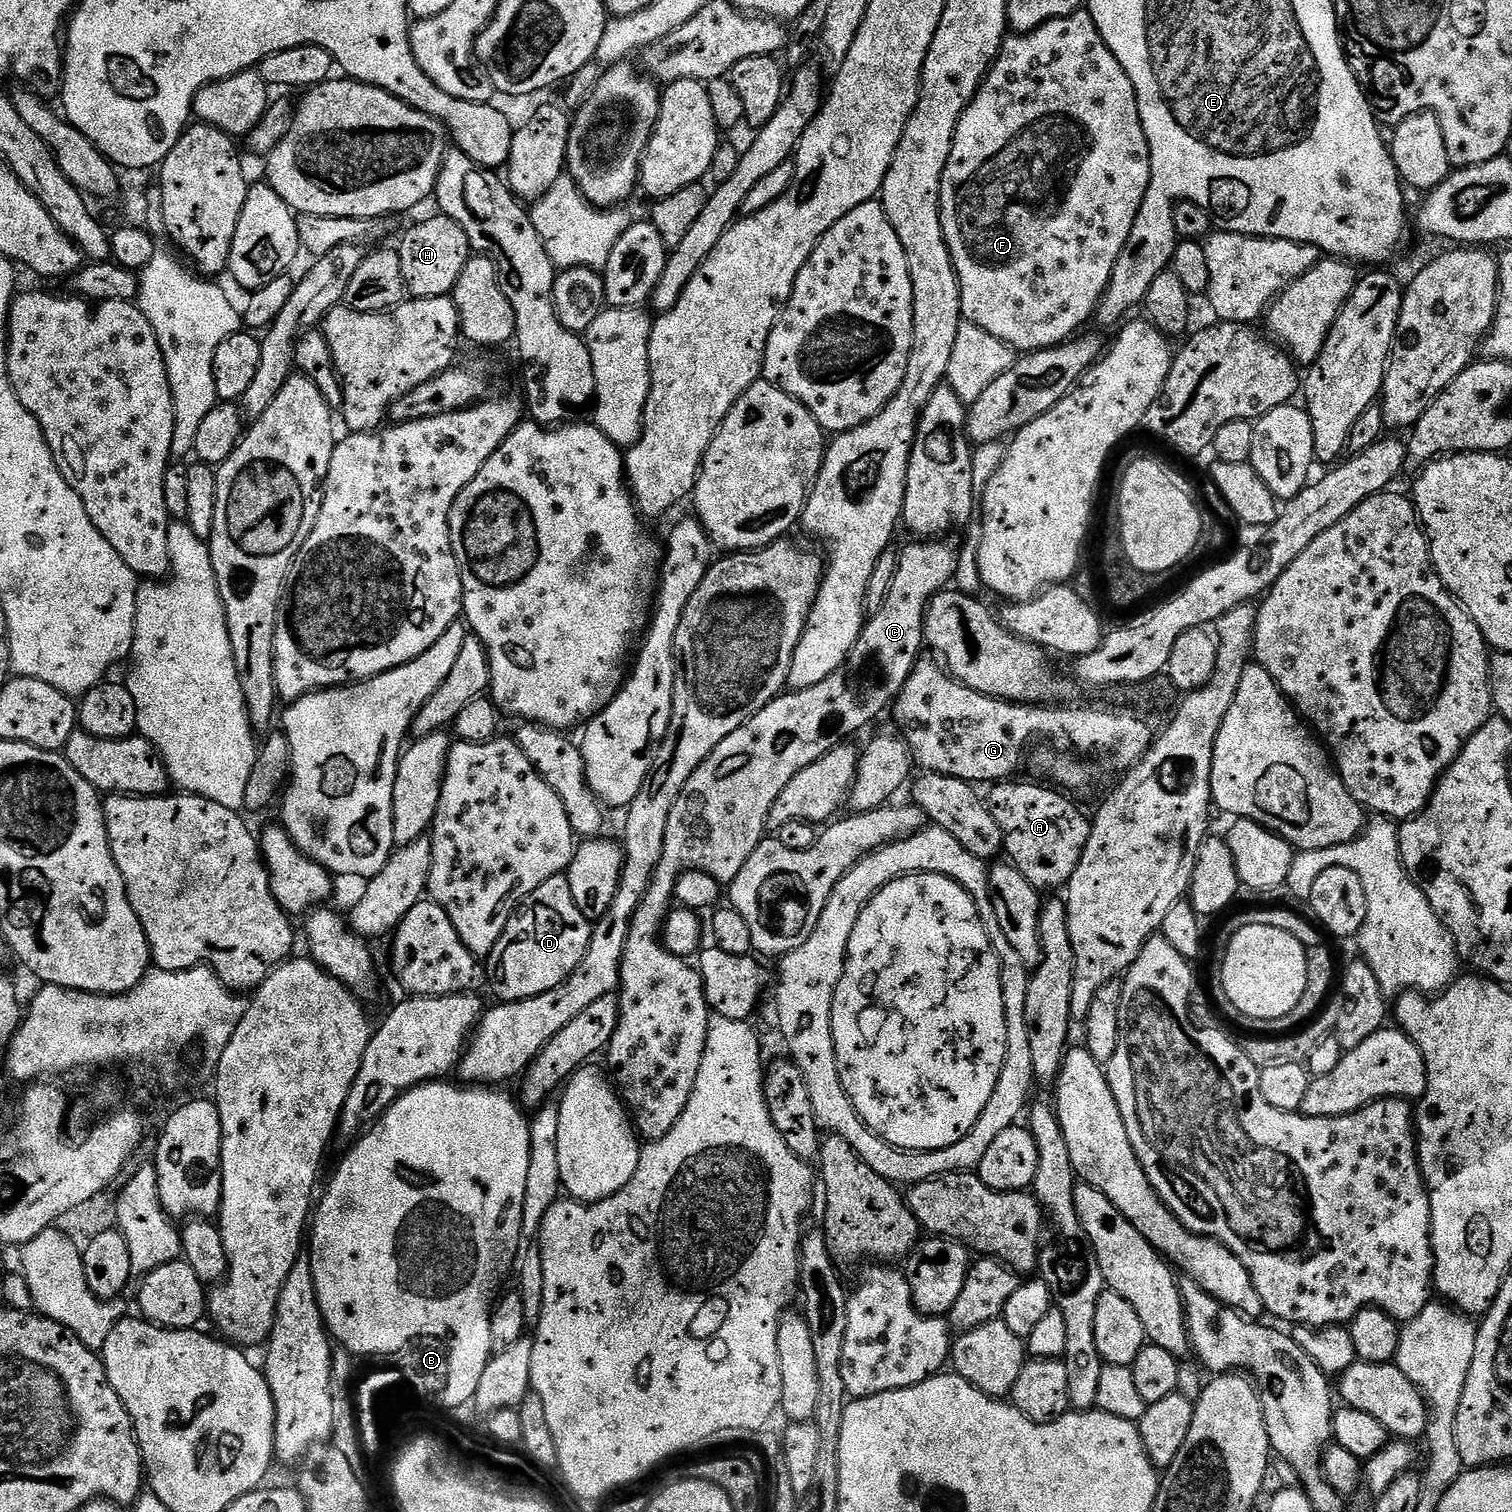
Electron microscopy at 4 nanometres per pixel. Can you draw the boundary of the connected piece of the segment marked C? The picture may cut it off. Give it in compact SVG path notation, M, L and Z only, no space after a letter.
M928 538L899 549L894 582L890 582L890 594L886 594L886 602L882 602L880 609L867 617L856 645L852 647L844 664L814 686L785 691L762 710L758 710L758 714L754 714L745 724L738 726L730 738L718 742L710 758L706 758L702 766L694 770L678 802L674 802L674 810L670 810L664 858L659 866L661 873L665 872L669 878L675 877L678 872L676 864L684 864L680 866L685 869L697 868L713 874L728 872L729 877L736 876L738 870L746 866L746 858L750 858L761 840L765 839L770 806L774 806L778 794L786 790L790 778L806 770L806 766L818 762L832 748L845 743L855 732L862 731L887 708L889 711L890 705L910 678L912 667L921 659L920 648L925 647L924 614L928 604L951 585L948 583L956 572L956 548L948 542L944 538Z

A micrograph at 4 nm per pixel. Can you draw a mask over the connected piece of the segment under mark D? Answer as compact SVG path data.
M561 874L542 882L538 890L534 890L522 901L519 908L510 918L504 936L498 938L494 950L486 958L486 976L492 983L492 992L500 1002L509 1000L525 1000L538 994L546 994L554 990L562 982L566 982L569 974L577 968L590 946L593 921L587 920L578 910L574 902L574 894L570 894L570 882L567 875Z

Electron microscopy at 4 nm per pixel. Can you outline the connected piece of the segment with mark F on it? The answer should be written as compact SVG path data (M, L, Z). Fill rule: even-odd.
M1081 10L1069 16L1054 18L1042 26L1038 26L1033 32L1009 34L1005 36L1004 45L1000 47L1000 57L992 63L992 69L989 70L988 77L980 83L980 89L976 91L976 97L968 103L966 110L962 114L962 118L958 122L956 133L952 139L950 158L946 162L944 173L942 174L940 217L942 218L942 230L946 238L946 246L950 250L950 258L954 262L954 270L956 271L958 286L960 287L961 317L963 317L967 323L978 326L984 331L988 331L994 338L1000 339L1004 344L1008 344L1011 349L1020 354L1039 352L1042 348L1054 348L1057 344L1062 344L1066 340L1073 339L1073 337L1083 329L1080 327L1082 327L1087 320L1091 321L1093 317L1095 317L1096 308L1100 305L1102 294L1110 282L1110 274L1114 274L1114 262L1118 262L1118 254L1122 254L1122 246L1126 246L1126 238L1130 238L1130 230L1134 230L1134 218L1138 218L1138 210L1146 198L1148 183L1152 181L1151 158L1152 155L1148 149L1148 139L1142 130L1142 122L1138 114L1138 102L1134 94L1134 82L1130 82L1126 70L1122 70L1122 62L1118 62L1118 58L1114 58L1110 46L1106 46L1102 34L1098 34L1098 26L1094 26L1094 18L1088 11Z

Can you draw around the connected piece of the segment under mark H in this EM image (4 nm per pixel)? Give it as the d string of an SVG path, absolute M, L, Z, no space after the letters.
M443 214L435 215L414 225L398 243L407 295L418 300L451 296L454 286L458 286L462 270L466 270L468 257L473 255L466 230L462 230L454 218Z

